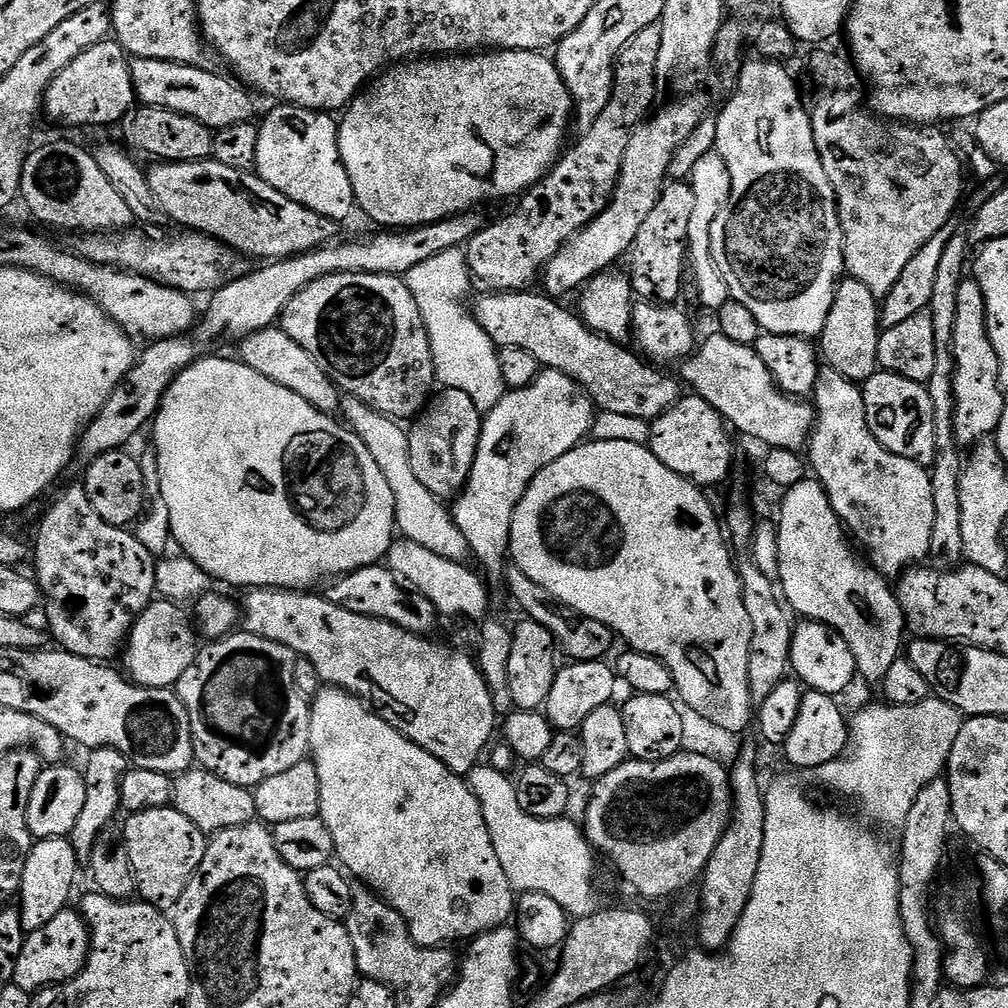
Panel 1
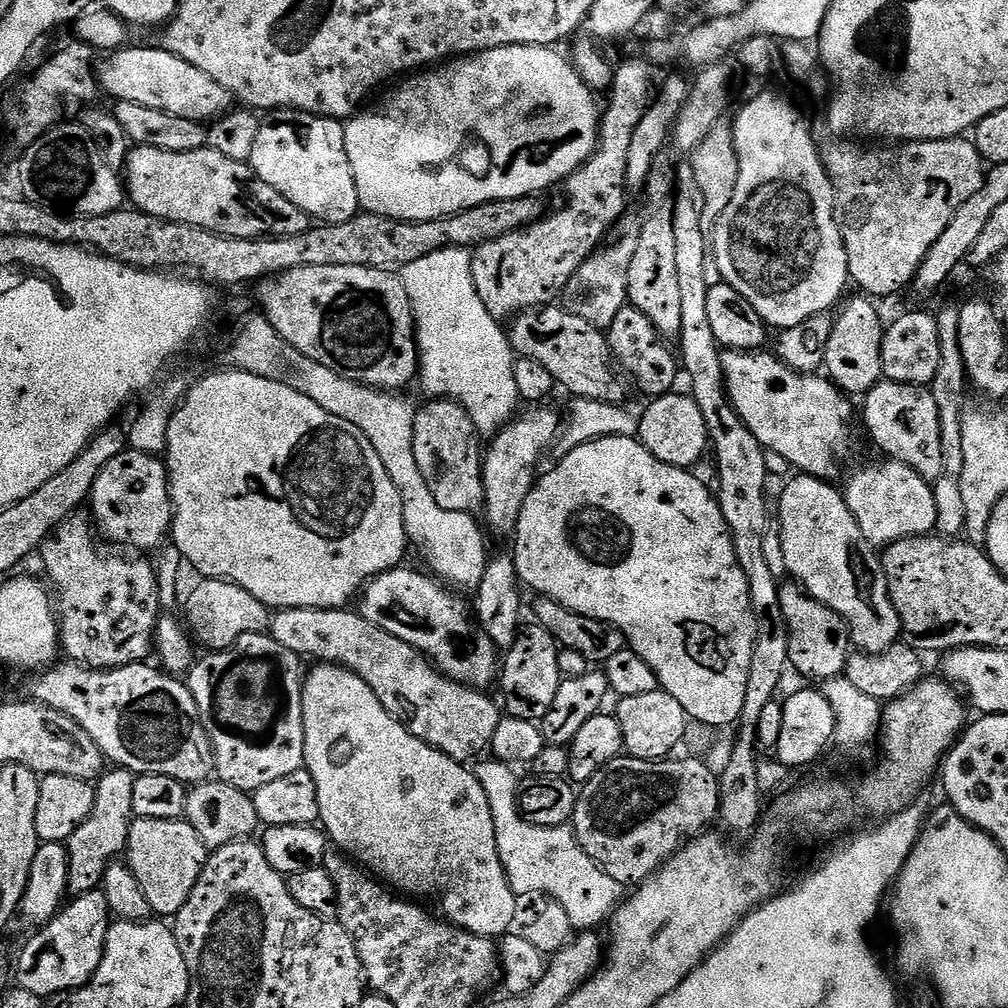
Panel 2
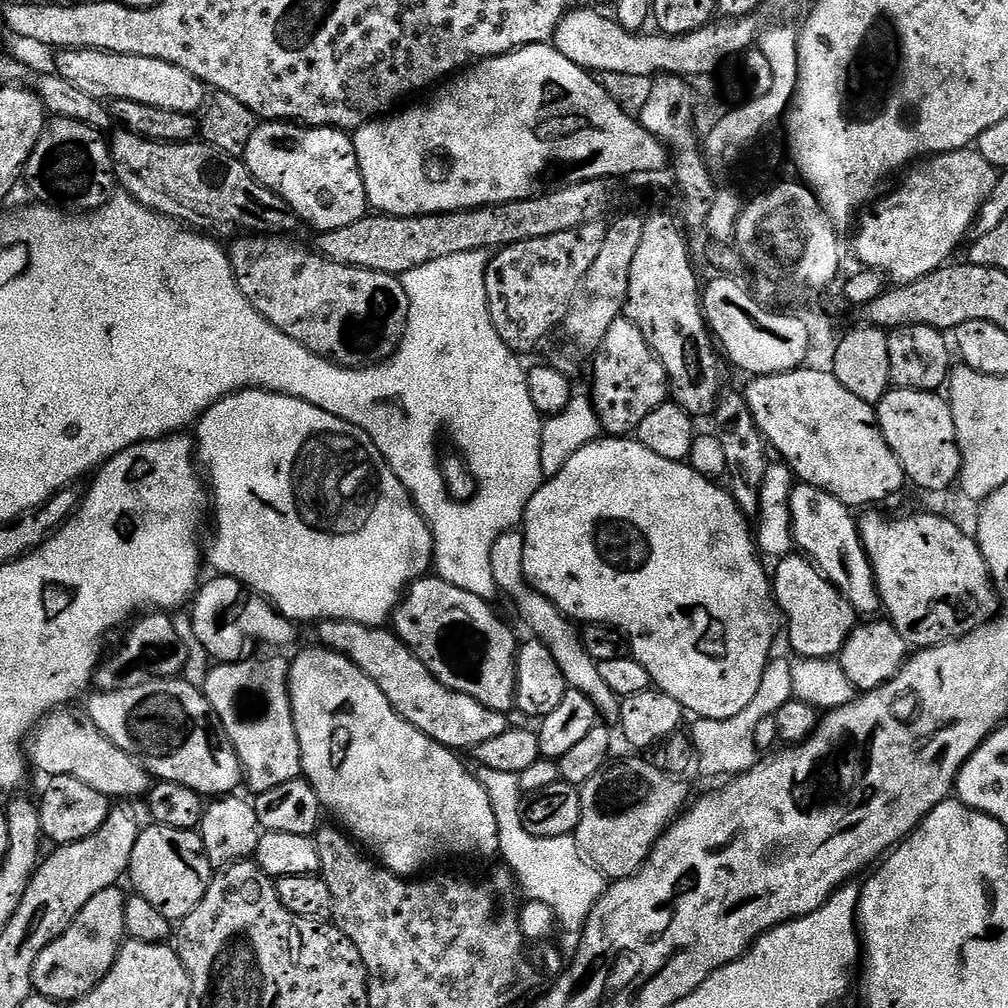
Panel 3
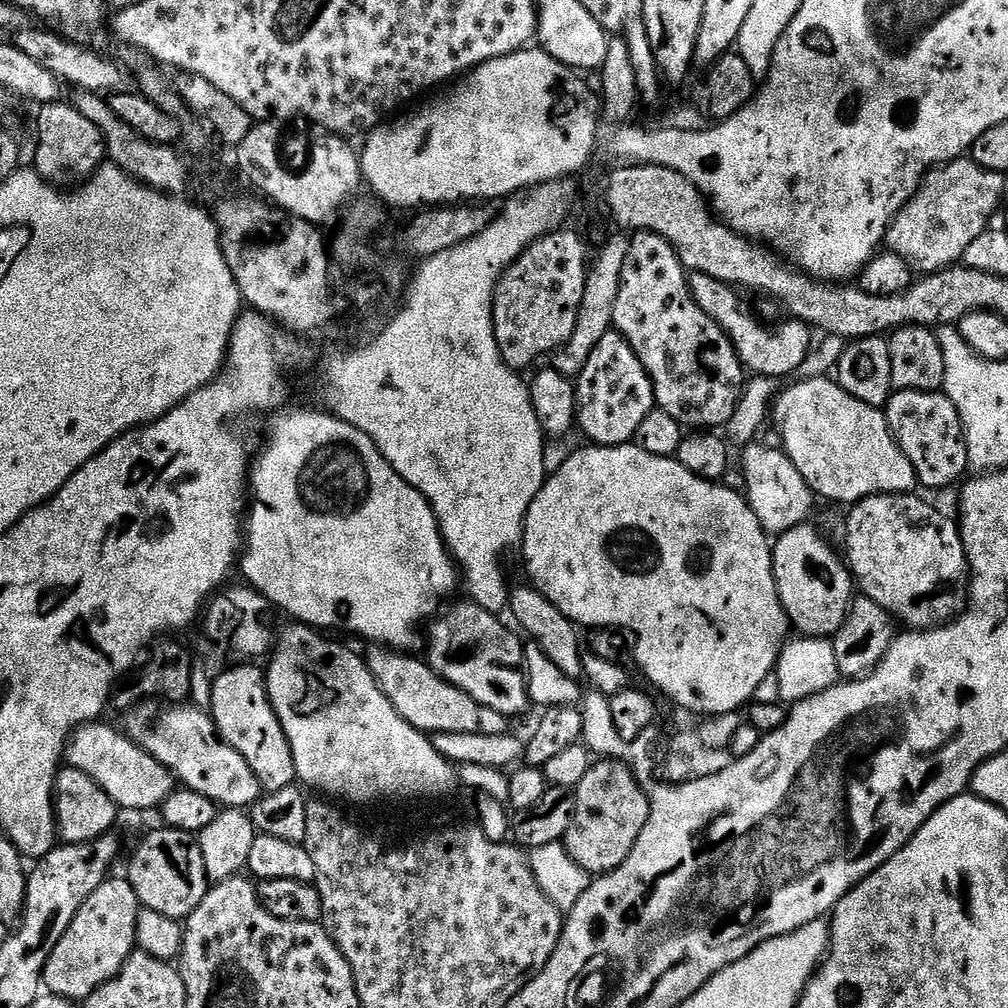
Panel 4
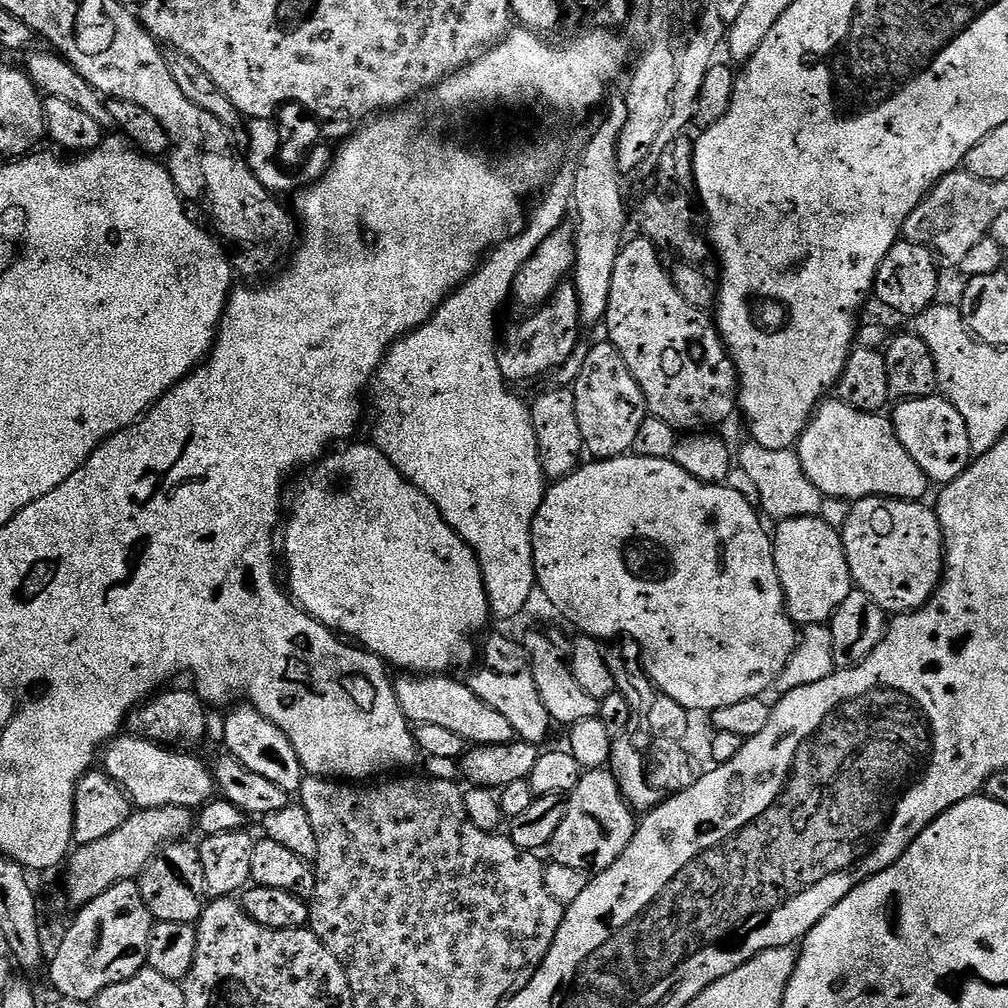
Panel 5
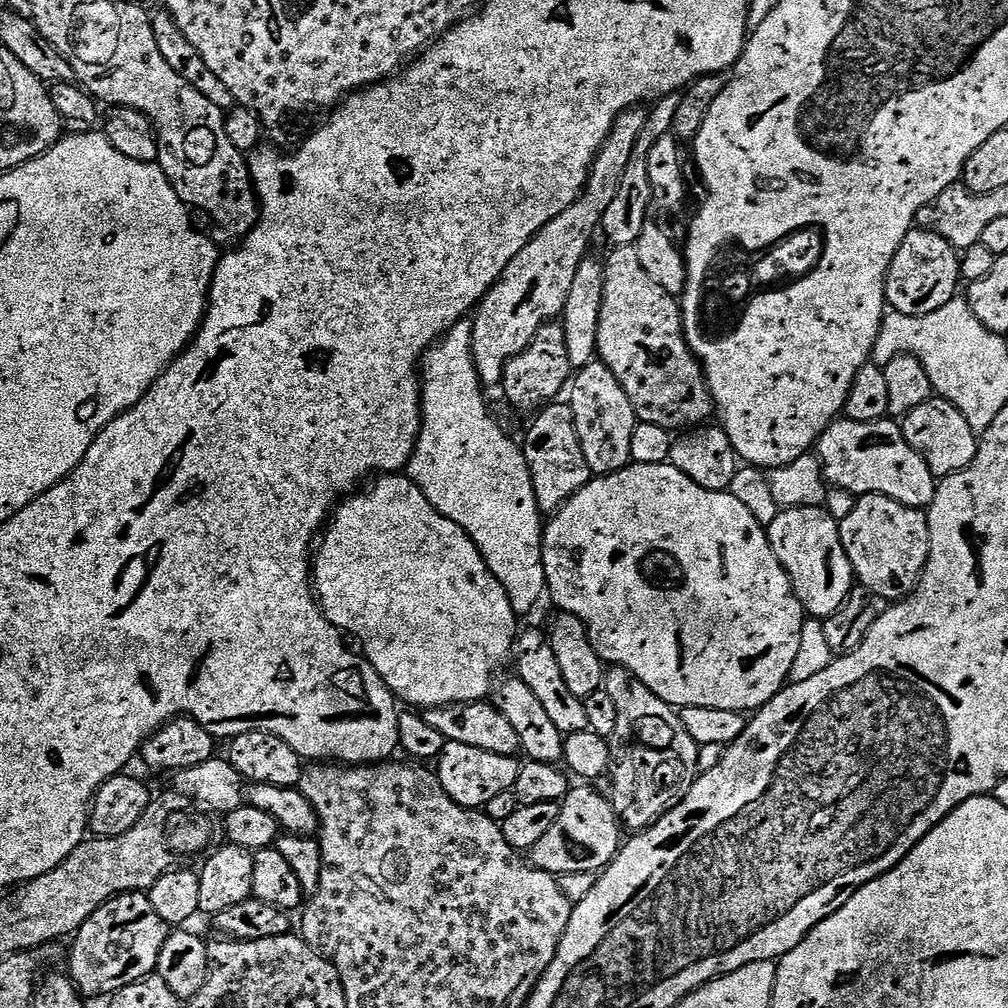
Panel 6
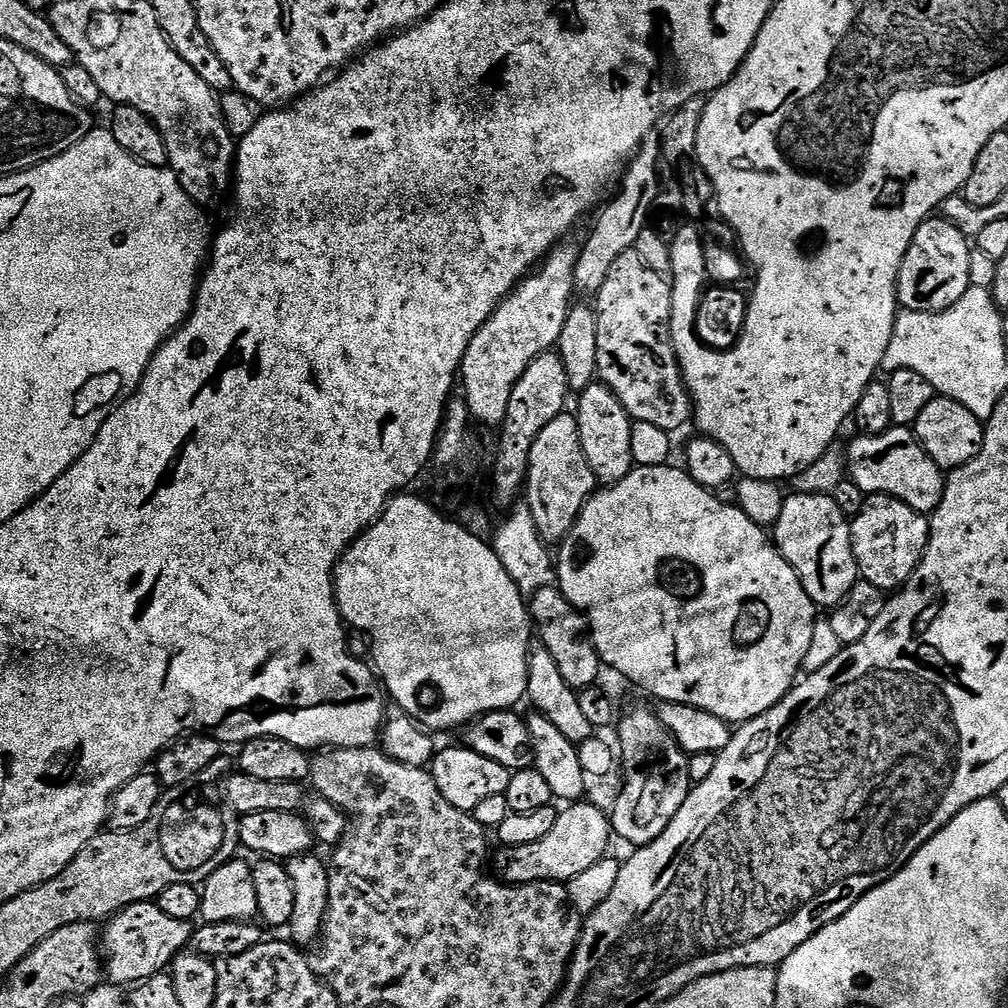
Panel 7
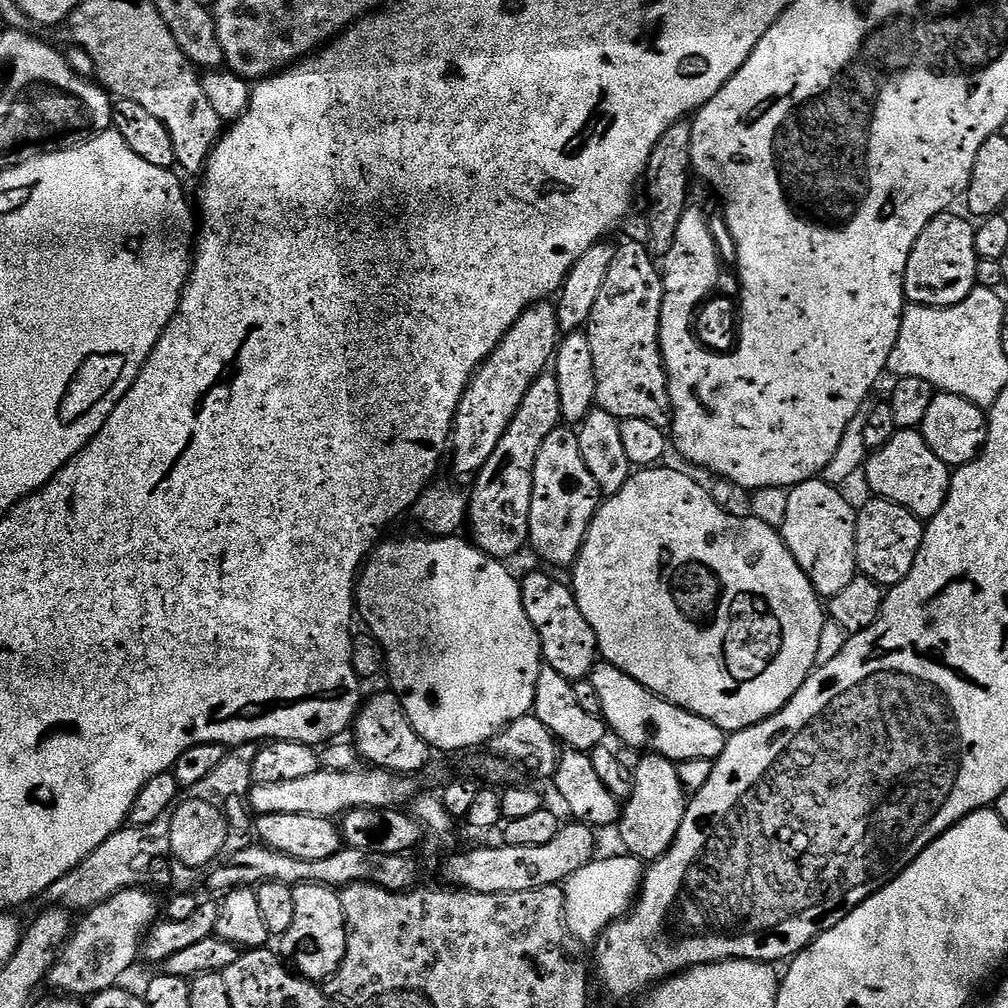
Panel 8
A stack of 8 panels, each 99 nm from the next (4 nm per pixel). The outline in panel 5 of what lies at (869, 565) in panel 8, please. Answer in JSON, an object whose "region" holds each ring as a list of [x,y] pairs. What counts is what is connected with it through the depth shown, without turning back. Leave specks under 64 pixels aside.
{"region":[[[867,496],[851,505],[840,540],[844,543],[846,562],[850,566],[852,583],[861,588],[882,610],[889,614],[913,612],[928,604],[940,580],[944,577],[944,535],[936,517],[935,507],[915,500],[893,500],[890,496]]]}

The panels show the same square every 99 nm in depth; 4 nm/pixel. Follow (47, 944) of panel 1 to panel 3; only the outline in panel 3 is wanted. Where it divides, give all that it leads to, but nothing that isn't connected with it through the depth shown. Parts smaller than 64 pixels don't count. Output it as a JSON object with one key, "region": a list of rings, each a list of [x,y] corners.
{"region":[[[115,887],[102,890],[102,894],[94,894],[94,898],[90,898],[90,902],[86,902],[86,906],[82,906],[82,910],[74,918],[74,922],[70,922],[68,929],[58,938],[54,938],[54,942],[50,942],[50,946],[46,946],[42,950],[42,954],[38,954],[32,971],[32,991],[35,995],[45,996],[57,1002],[81,1000],[86,994],[90,994],[90,990],[94,990],[94,986],[98,986],[98,982],[102,982],[106,978],[106,974],[114,966],[117,954],[120,953],[121,944],[126,939],[124,931],[126,896],[120,891],[119,887]]]}

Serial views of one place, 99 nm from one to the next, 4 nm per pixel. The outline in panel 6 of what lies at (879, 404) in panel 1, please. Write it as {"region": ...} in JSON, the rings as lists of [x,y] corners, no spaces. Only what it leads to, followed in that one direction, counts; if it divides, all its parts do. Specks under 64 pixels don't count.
{"region":[[[933,398],[922,402],[914,410],[910,410],[908,416],[903,417],[902,427],[906,442],[922,454],[926,466],[930,466],[932,475],[937,478],[943,478],[966,470],[970,462],[974,462],[974,454],[978,443],[978,433],[962,418],[962,410],[954,406],[949,400]]]}

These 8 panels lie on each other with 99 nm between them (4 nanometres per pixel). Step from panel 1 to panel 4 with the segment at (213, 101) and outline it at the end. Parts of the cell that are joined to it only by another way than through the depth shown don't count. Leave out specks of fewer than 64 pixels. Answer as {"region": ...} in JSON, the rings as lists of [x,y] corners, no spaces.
{"region":[[[29,26],[15,33],[16,48],[22,50],[30,58],[34,58],[34,62],[38,62],[44,69],[50,70],[50,74],[57,76],[65,85],[73,84],[73,89],[101,94],[112,94],[125,87],[124,72],[114,61],[91,52],[93,50],[91,47],[64,39],[55,30],[40,28]]]}

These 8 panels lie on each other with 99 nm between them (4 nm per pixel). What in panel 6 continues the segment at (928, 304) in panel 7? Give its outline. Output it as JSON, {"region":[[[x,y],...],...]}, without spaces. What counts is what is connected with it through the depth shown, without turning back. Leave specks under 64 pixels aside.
{"region":[[[919,226],[902,238],[902,246],[898,246],[898,254],[894,254],[894,262],[890,262],[890,270],[884,287],[884,299],[887,307],[893,312],[901,312],[907,316],[934,314],[941,306],[946,306],[957,295],[956,287],[962,284],[960,275],[961,253],[946,238]]]}

